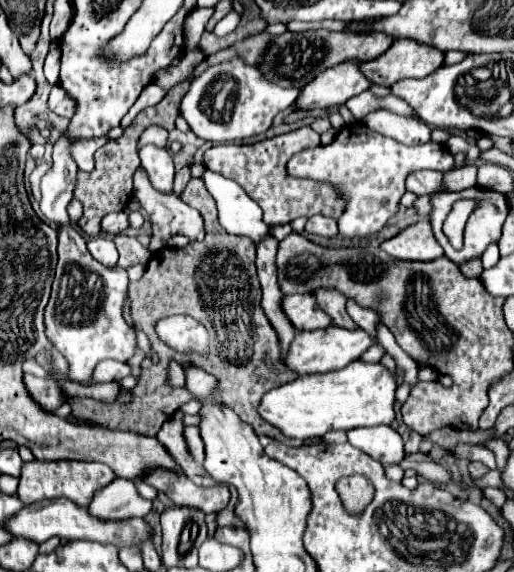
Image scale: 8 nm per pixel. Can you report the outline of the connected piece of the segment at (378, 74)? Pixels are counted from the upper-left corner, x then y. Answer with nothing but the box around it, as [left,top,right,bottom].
[361,38,445,88]

